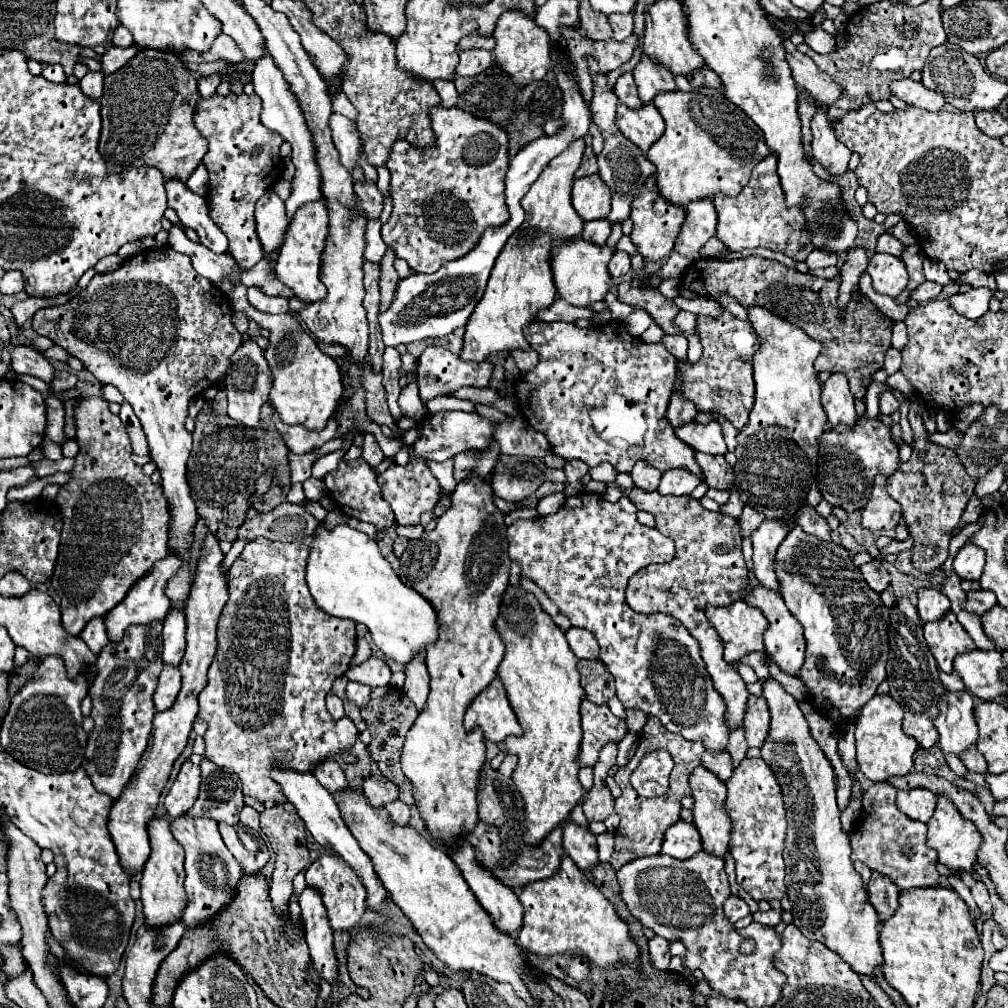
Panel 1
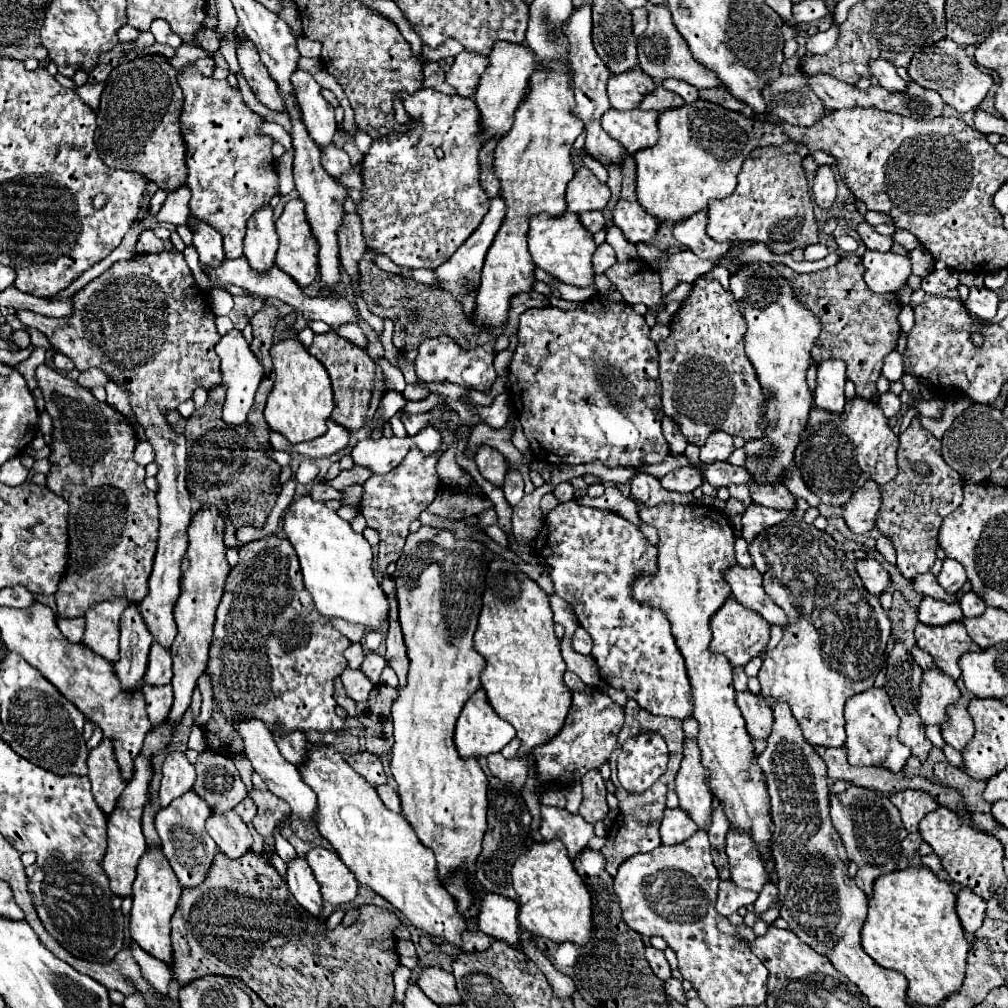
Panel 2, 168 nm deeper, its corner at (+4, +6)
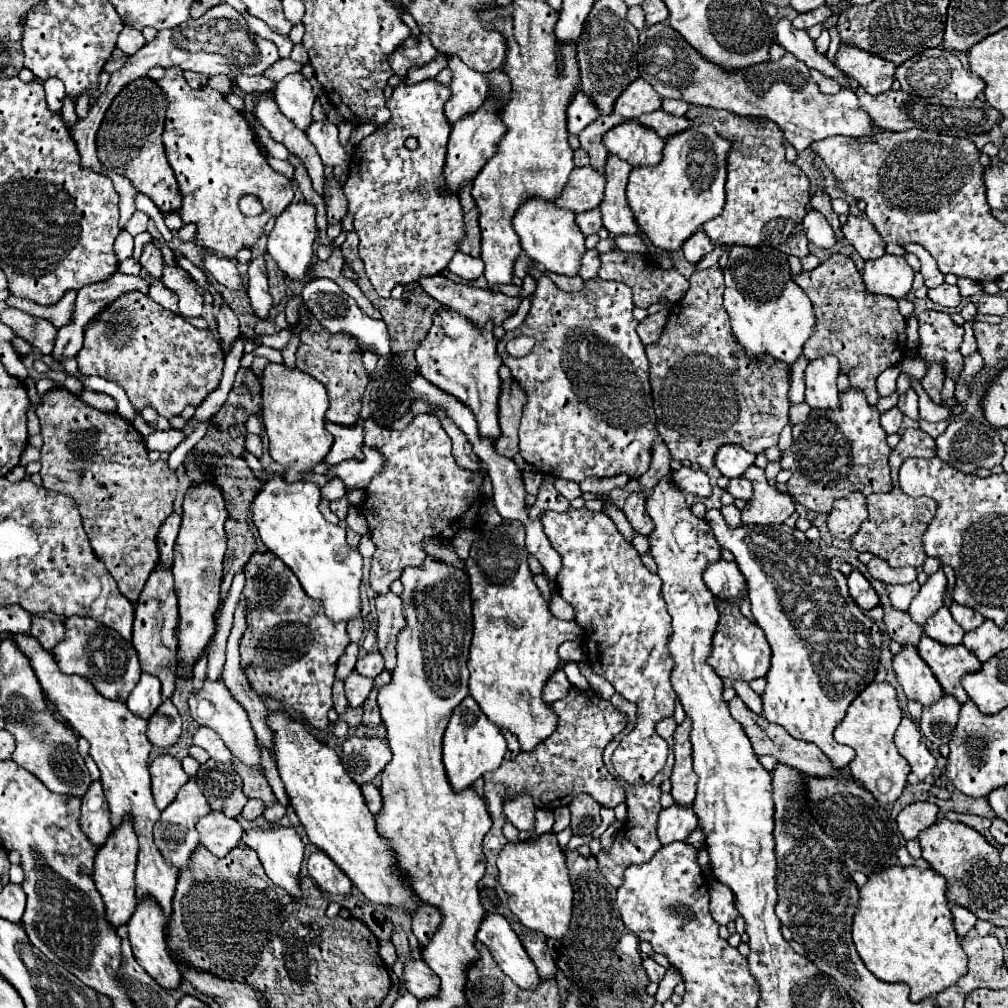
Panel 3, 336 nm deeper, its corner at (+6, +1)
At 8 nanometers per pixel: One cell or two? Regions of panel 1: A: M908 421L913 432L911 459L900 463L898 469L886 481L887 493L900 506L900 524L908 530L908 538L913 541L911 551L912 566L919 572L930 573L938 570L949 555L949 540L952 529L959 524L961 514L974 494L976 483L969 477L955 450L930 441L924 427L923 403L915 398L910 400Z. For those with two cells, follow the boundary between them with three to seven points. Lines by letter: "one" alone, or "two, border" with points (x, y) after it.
A: one

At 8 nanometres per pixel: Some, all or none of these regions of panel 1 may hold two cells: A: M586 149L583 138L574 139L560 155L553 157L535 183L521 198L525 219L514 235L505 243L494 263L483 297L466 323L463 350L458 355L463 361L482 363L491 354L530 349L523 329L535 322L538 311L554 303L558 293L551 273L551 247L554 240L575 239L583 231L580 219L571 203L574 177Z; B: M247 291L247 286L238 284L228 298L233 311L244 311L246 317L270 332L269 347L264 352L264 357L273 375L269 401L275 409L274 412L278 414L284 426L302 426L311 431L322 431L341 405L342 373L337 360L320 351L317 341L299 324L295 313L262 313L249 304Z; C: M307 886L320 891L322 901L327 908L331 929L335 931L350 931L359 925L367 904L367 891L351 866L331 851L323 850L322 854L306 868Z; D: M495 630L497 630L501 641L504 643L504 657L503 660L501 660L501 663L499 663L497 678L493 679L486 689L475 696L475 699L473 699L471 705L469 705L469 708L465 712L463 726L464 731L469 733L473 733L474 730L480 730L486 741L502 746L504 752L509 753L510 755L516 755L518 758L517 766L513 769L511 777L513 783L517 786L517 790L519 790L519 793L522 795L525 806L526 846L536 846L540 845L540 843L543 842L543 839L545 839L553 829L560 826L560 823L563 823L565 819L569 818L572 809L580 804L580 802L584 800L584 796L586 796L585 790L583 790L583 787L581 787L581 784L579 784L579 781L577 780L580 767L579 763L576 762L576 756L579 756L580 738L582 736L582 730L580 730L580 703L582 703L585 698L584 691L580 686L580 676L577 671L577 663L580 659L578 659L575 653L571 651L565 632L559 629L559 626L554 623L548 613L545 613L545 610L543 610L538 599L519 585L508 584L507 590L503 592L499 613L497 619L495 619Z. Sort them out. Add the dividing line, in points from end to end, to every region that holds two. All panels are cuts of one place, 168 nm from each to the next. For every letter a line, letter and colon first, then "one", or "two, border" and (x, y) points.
A: one
B: one
C: one
D: two, border (497, 677), (516, 721), (522, 728), (521, 736), (510, 735), (502, 745)

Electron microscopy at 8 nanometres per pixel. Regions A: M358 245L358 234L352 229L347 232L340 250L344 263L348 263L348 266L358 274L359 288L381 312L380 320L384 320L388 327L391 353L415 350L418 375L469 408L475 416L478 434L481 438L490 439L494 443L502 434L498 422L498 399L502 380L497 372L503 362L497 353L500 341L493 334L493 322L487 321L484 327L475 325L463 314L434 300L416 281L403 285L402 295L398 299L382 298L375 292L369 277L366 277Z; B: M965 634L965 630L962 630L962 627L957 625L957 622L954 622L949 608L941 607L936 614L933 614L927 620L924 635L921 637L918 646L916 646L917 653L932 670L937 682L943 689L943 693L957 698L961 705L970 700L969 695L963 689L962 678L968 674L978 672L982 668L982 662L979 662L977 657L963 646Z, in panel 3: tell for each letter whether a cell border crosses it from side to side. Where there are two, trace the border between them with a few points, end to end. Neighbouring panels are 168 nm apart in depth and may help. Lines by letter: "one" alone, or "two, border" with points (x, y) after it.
A: two, border (443, 306), (432, 317), (428, 331), (416, 347), (416, 350)
B: two, border (924, 635), (926, 634), (944, 645), (962, 643)

